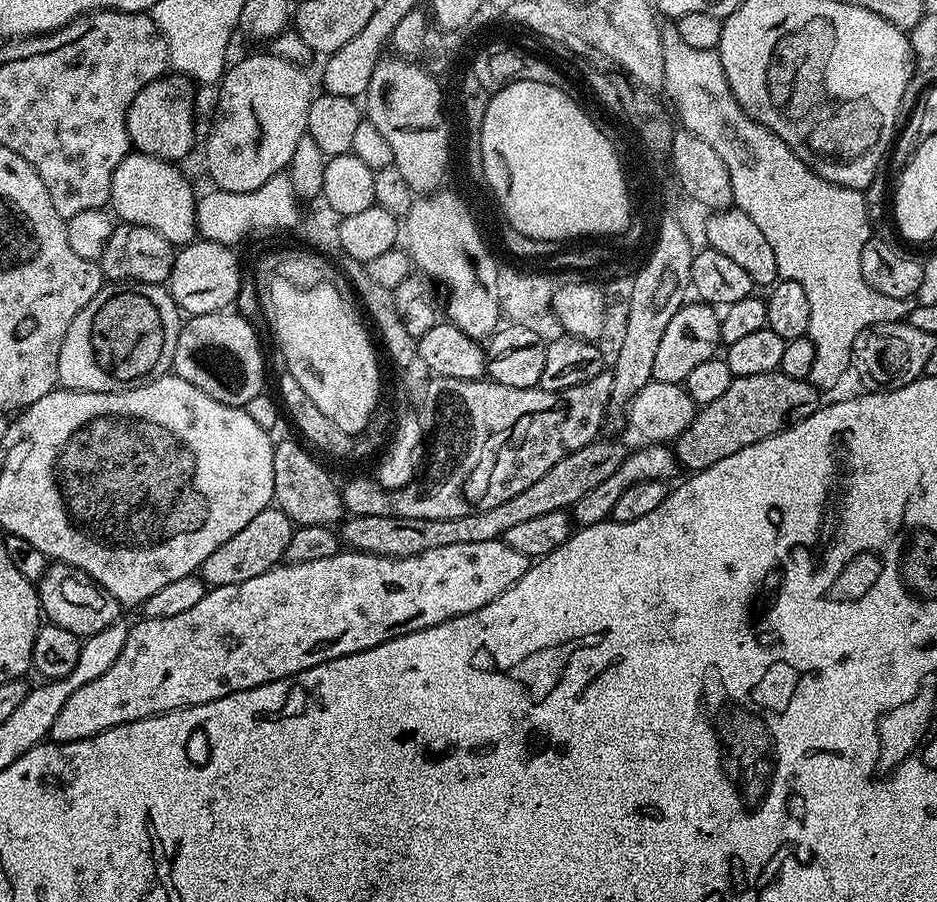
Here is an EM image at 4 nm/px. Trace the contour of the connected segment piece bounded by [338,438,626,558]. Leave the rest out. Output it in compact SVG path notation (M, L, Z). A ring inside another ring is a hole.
M597 438L591 444L582 446L582 450L566 454L566 458L562 458L562 462L554 462L554 466L550 466L550 470L546 470L546 474L542 474L538 482L526 486L522 494L514 494L514 498L506 498L506 502L501 502L499 506L490 506L490 510L471 512L462 518L414 518L410 514L349 515L339 525L338 535L345 549L393 558L426 554L426 550L438 550L438 546L458 546L501 539L506 530L510 530L517 522L538 518L538 514L571 509L578 498L586 494L586 490L594 490L594 486L606 482L606 478L610 478L610 474L614 474L614 470L622 466L626 448L616 440L604 439Z

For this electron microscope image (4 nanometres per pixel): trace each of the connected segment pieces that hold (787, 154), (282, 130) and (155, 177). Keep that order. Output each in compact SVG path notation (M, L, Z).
M674 26L661 27L660 37L662 38L662 66L664 67L664 87L662 92L663 95L668 95L669 101L667 100L667 103L674 113L675 119L679 123L680 120L684 123L681 124L683 131L693 132L698 138L702 138L702 142L707 142L717 152L718 158L722 158L722 162L726 162L726 170L730 174L733 205L741 208L757 224L758 230L762 230L762 234L766 237L766 242L770 242L770 246L774 250L774 258L778 261L779 279L798 282L798 286L802 286L802 290L806 290L806 298L810 302L810 326L808 327L807 337L814 342L814 350L816 351L814 354L814 367L810 369L810 374L807 378L808 383L814 385L817 390L838 387L840 379L846 374L849 375L852 366L852 347L858 338L858 334L862 334L862 330L872 328L876 324L895 324L903 321L910 314L914 305L912 300L886 298L886 294L878 294L878 290L874 290L868 285L866 278L862 278L860 255L862 254L862 246L866 246L866 242L870 238L870 232L868 232L868 204L864 201L865 193L858 188L843 188L837 184L826 182L826 178L822 178L810 171L794 154L794 150L790 150L790 146L786 146L786 142L782 142L782 138L778 138L778 134L766 130L757 120L751 120L742 110L740 103L734 98L734 94L726 82L719 51L693 50L686 42L682 42L682 37L678 35L678 30Z
M271 54L248 56L229 67L218 85L220 97L216 100L216 121L208 132L204 156L208 159L208 176L222 192L249 192L258 190L270 178L281 175L289 167L298 140L308 131L308 115L314 99L312 80L298 64L286 62Z
M129 151L122 162L118 162L118 170L114 170L114 178L110 182L110 208L117 217L120 215L123 223L158 230L158 234L162 234L162 238L169 240L173 246L183 246L191 244L198 236L198 196L192 193L191 182L176 168L179 167L173 161L154 158L145 152Z

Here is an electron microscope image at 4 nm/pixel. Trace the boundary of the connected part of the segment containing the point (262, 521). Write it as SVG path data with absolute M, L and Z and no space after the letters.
M270 506L262 510L262 514L257 514L247 526L242 526L234 538L222 542L222 546L218 546L218 550L214 550L214 554L202 562L198 570L200 579L205 585L221 588L247 582L249 578L258 578L258 574L266 574L283 561L293 527L292 519L281 508Z

